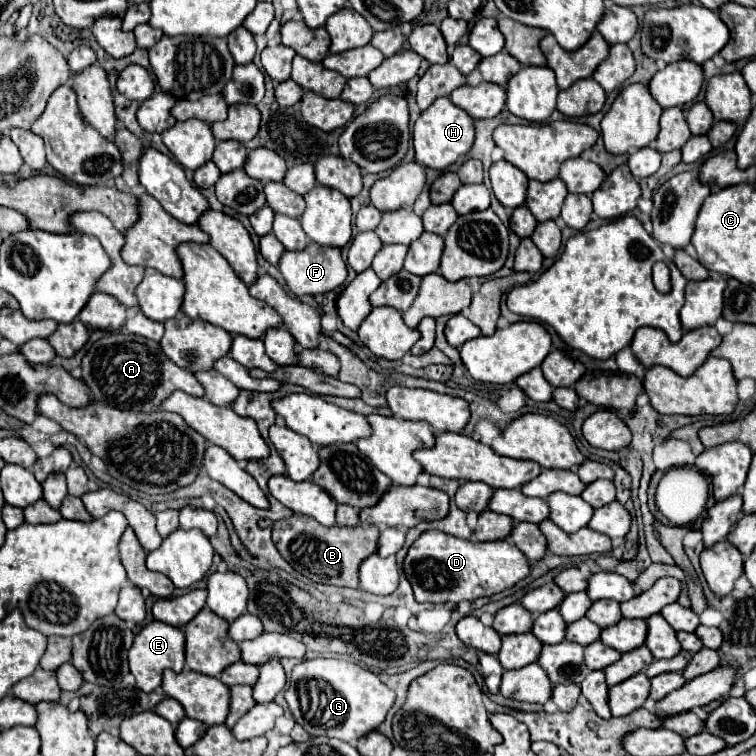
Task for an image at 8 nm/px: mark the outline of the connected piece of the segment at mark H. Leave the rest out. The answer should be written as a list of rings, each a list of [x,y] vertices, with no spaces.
[[[438,98],[428,110],[424,110],[414,122],[412,130],[416,162],[426,168],[444,170],[458,160],[458,156],[466,154],[474,144],[474,118],[466,114],[460,106],[452,104],[450,98]]]

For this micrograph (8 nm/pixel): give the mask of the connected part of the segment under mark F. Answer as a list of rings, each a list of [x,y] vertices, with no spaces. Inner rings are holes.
[[[310,244],[300,252],[284,252],[278,264],[290,292],[294,296],[316,296],[316,294],[326,294],[346,282],[346,264],[340,256],[338,248],[328,248],[328,246],[316,246]]]

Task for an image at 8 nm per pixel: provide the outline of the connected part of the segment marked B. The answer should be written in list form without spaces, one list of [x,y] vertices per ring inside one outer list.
[[[292,514],[290,518],[278,520],[272,526],[272,542],[280,550],[282,558],[298,570],[302,576],[320,584],[358,588],[358,566],[360,562],[376,552],[378,526],[322,526],[312,516]]]

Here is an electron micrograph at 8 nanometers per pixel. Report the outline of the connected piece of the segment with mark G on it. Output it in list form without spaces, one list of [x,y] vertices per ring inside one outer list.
[[[314,658],[294,666],[284,694],[296,722],[310,736],[330,736],[354,744],[360,736],[376,730],[394,704],[394,694],[376,674],[338,658]]]

